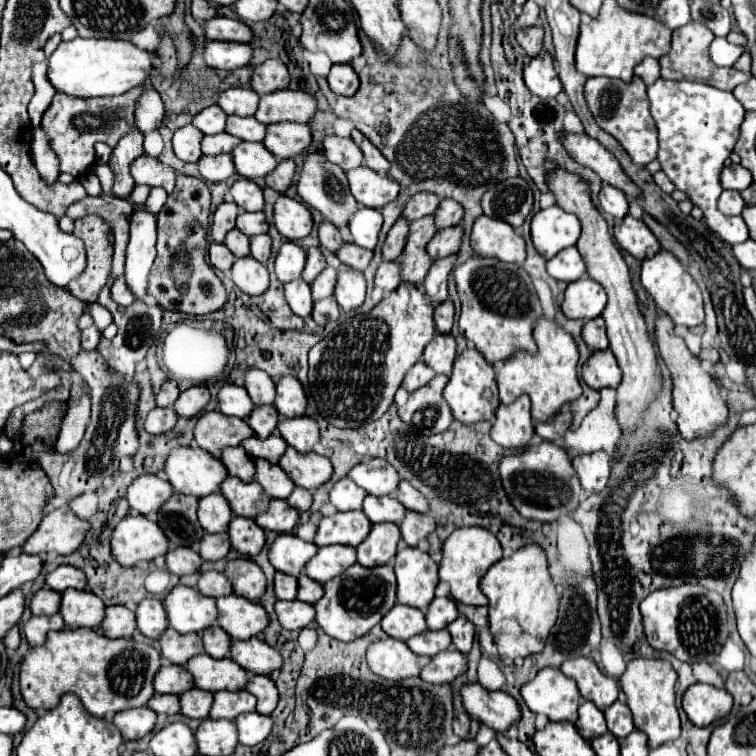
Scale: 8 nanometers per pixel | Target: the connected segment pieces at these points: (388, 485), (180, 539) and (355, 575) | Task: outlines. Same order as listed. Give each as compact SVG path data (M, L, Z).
M373 458L373 460L357 464L355 468L349 470L347 476L357 486L361 486L367 494L373 494L373 496L393 494L397 490L397 484L399 484L397 470L381 458Z
M173 494L157 512L157 524L165 532L173 546L199 548L203 528L197 520L197 498L185 494Z
M361 564L349 566L339 576L331 578L323 584L323 598L317 600L315 606L315 622L317 626L329 634L331 638L337 638L341 642L351 642L355 638L361 638L367 634L375 624L381 622L381 618L391 610L395 604L395 574L391 564L365 568Z

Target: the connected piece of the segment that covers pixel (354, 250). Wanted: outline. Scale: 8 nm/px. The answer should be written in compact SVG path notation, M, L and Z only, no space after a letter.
M345 242L345 244L337 250L337 258L339 258L343 264L347 264L347 266L363 272L363 270L367 268L369 260L373 258L373 252L361 248L361 246L357 246L357 244Z

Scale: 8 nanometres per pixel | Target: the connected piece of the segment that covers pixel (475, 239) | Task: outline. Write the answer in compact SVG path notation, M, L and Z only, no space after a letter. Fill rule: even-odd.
M481 214L473 222L471 248L477 256L493 256L501 262L523 262L525 242L515 230L501 220Z

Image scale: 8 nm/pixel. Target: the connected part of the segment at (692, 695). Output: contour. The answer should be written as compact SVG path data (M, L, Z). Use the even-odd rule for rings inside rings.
M699 682L685 690L681 706L695 726L709 726L711 722L729 714L733 706L733 698L723 688L719 690L711 684Z

